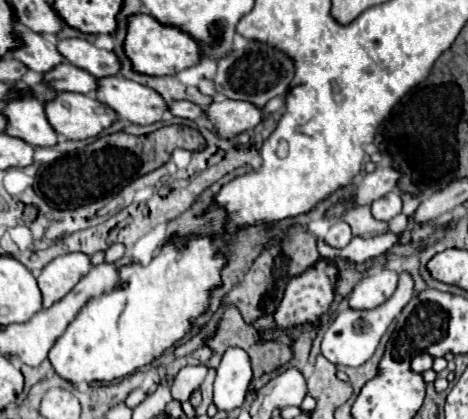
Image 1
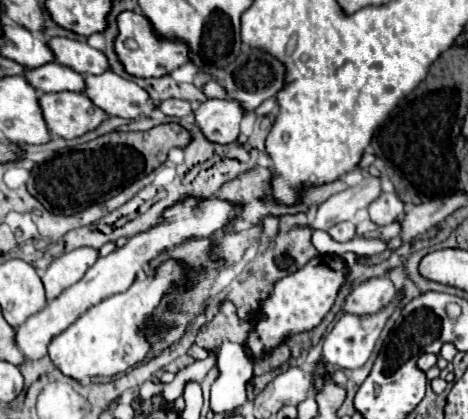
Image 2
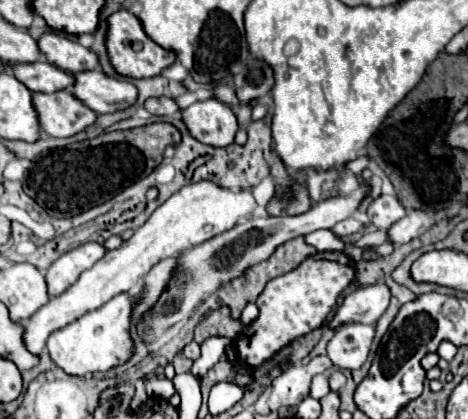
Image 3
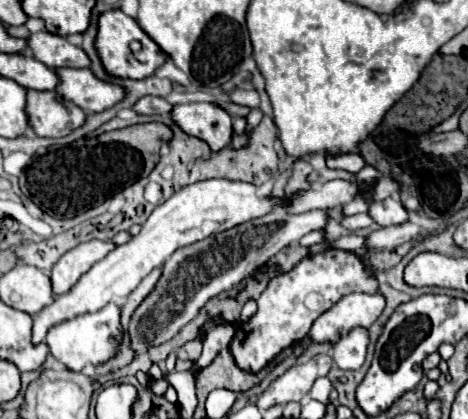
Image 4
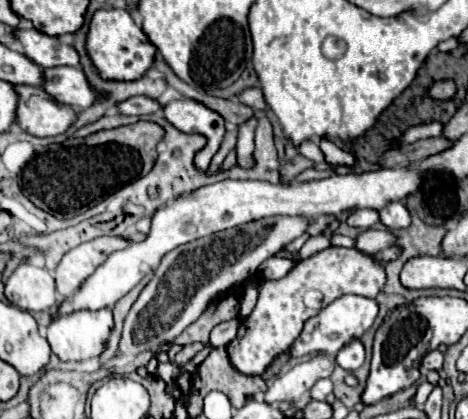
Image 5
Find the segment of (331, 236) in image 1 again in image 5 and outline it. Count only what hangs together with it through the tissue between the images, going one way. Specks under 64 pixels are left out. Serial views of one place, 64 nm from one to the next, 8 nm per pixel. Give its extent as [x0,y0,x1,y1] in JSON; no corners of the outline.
[346,208,380,230]

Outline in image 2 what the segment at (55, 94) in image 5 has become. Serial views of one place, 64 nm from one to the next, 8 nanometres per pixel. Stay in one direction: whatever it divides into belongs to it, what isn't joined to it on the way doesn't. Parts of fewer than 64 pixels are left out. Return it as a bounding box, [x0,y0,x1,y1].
[84,72,156,118]

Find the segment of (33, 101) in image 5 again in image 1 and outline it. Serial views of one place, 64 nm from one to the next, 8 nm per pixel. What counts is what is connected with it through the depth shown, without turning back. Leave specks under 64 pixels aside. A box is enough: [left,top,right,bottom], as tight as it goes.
[44,92,116,140]

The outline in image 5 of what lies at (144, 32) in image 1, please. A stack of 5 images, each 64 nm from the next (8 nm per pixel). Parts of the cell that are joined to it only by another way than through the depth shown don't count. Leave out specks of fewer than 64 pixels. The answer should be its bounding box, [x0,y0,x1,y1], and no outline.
[86,8,156,82]

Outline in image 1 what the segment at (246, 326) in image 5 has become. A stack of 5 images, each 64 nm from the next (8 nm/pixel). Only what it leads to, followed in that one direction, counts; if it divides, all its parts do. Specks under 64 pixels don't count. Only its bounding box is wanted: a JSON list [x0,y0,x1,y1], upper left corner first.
[274,258,338,330]

